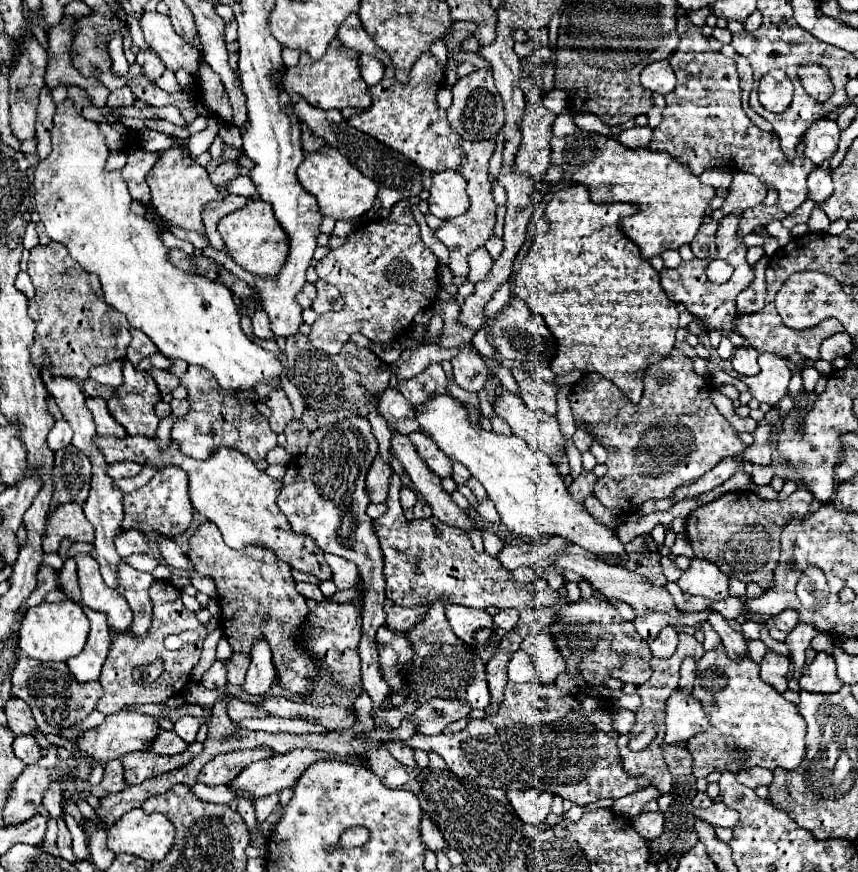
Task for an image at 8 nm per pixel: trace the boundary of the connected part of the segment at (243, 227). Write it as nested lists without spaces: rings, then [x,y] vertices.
[[[262,199],[248,201],[244,209],[224,215],[218,221],[218,231],[226,243],[230,257],[242,269],[264,279],[276,279],[280,275],[280,269],[288,259],[288,235],[284,233],[284,229],[280,229],[280,223],[274,217],[272,205],[268,205]]]

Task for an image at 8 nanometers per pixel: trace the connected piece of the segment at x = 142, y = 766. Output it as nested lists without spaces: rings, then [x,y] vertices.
[[[194,741],[192,745],[188,745],[188,749],[184,753],[178,755],[158,755],[152,751],[136,751],[136,753],[126,753],[126,757],[122,759],[124,763],[124,779],[126,783],[142,783],[144,779],[168,773],[172,769],[182,767],[184,763],[190,763],[198,753],[202,751],[202,743]]]

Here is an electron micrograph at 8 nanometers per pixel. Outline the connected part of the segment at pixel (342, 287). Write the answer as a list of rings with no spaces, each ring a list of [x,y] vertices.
[[[392,207],[390,217],[372,221],[348,235],[348,241],[332,249],[316,265],[322,281],[338,287],[344,307],[324,313],[312,325],[308,339],[324,353],[340,353],[352,333],[360,331],[368,339],[392,341],[412,325],[418,311],[428,309],[438,295],[438,259],[420,239],[420,229],[410,209]]]

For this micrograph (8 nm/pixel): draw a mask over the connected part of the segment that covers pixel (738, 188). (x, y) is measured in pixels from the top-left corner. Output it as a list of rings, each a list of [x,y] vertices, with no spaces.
[[[734,171],[734,181],[728,189],[728,197],[724,199],[720,209],[712,211],[712,219],[720,221],[732,211],[744,211],[744,209],[756,207],[766,199],[766,193],[768,191],[758,181],[758,177],[752,177],[750,173],[744,173],[744,171]]]

